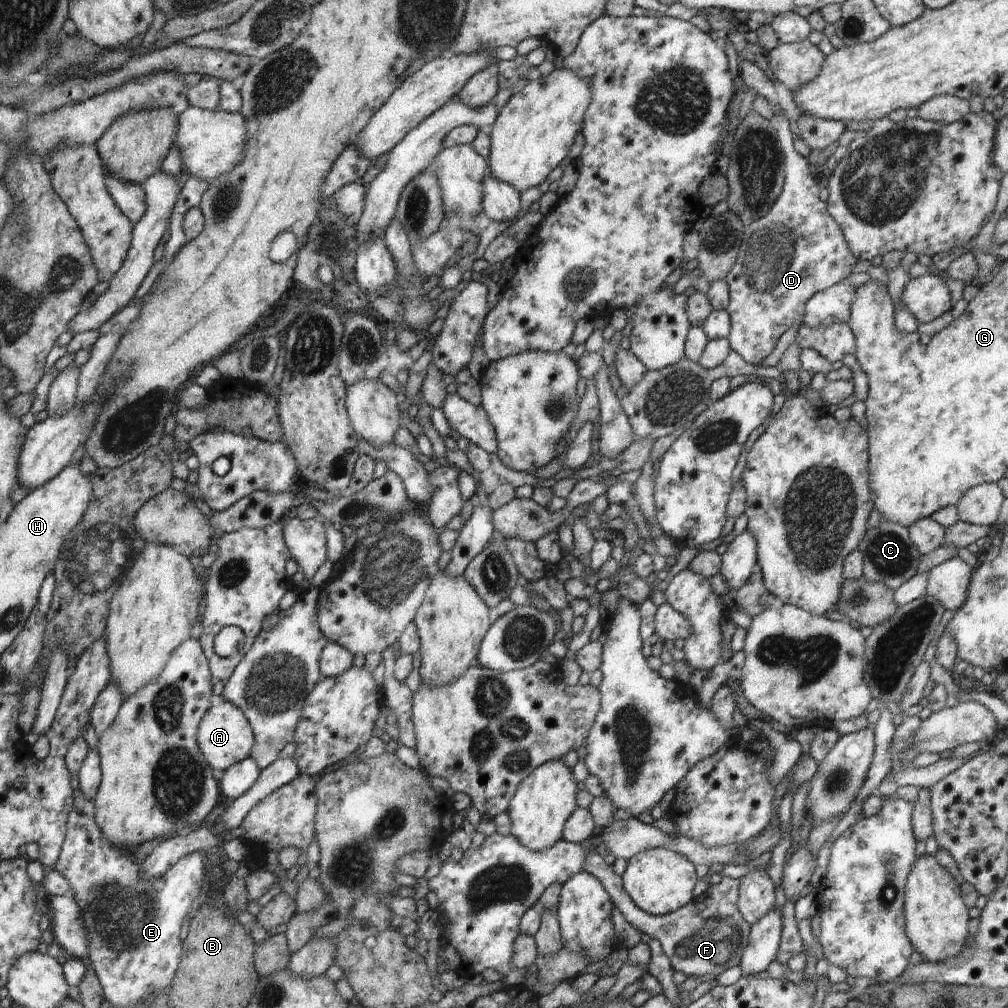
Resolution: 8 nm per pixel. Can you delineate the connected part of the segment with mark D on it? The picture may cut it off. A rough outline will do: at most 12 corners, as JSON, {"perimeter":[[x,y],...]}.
{"perimeter":[[774,83],[765,97],[786,179],[745,227],[725,278],[732,351],[757,366],[813,294],[857,258],[794,149]]}

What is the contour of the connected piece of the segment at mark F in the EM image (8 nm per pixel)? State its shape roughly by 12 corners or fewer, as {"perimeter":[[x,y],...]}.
{"perimeter":[[588,853],[626,922],[660,942],[673,972],[739,966],[751,931],[740,880],[722,876],[686,906],[654,916]]}

